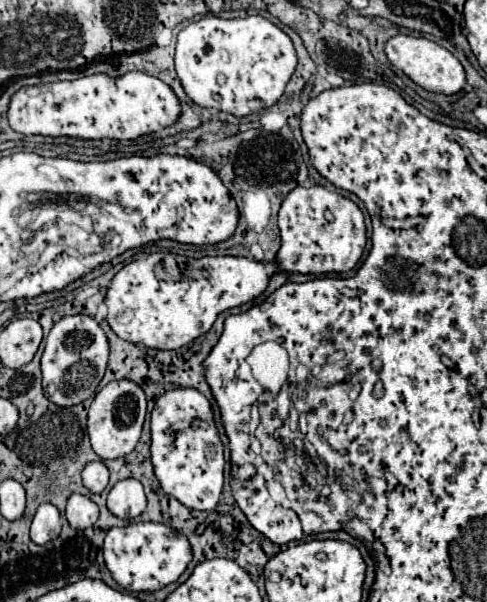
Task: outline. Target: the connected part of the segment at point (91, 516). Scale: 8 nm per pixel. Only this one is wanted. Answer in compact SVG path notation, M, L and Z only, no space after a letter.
M74 494L68 498L68 504L66 504L66 520L70 528L86 530L94 526L98 520L98 506L90 498Z

